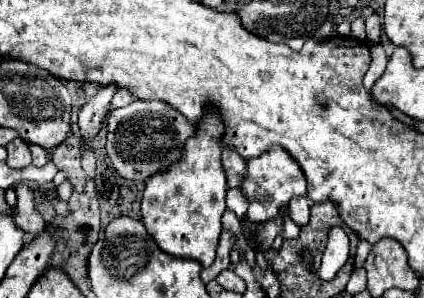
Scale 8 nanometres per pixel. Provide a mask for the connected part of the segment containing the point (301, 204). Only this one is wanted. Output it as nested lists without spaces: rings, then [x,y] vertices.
[[[295,197],[289,201],[289,215],[297,225],[307,225],[309,221],[309,207],[311,201],[307,201],[307,197]]]

